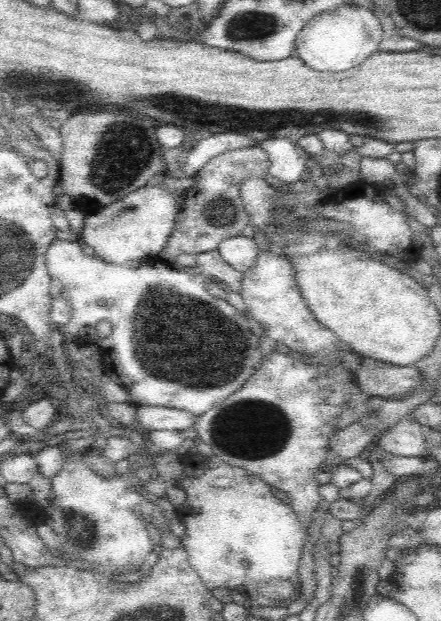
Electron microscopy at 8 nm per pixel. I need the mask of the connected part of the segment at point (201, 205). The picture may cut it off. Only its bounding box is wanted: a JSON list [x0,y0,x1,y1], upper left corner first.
[157,142,270,263]

